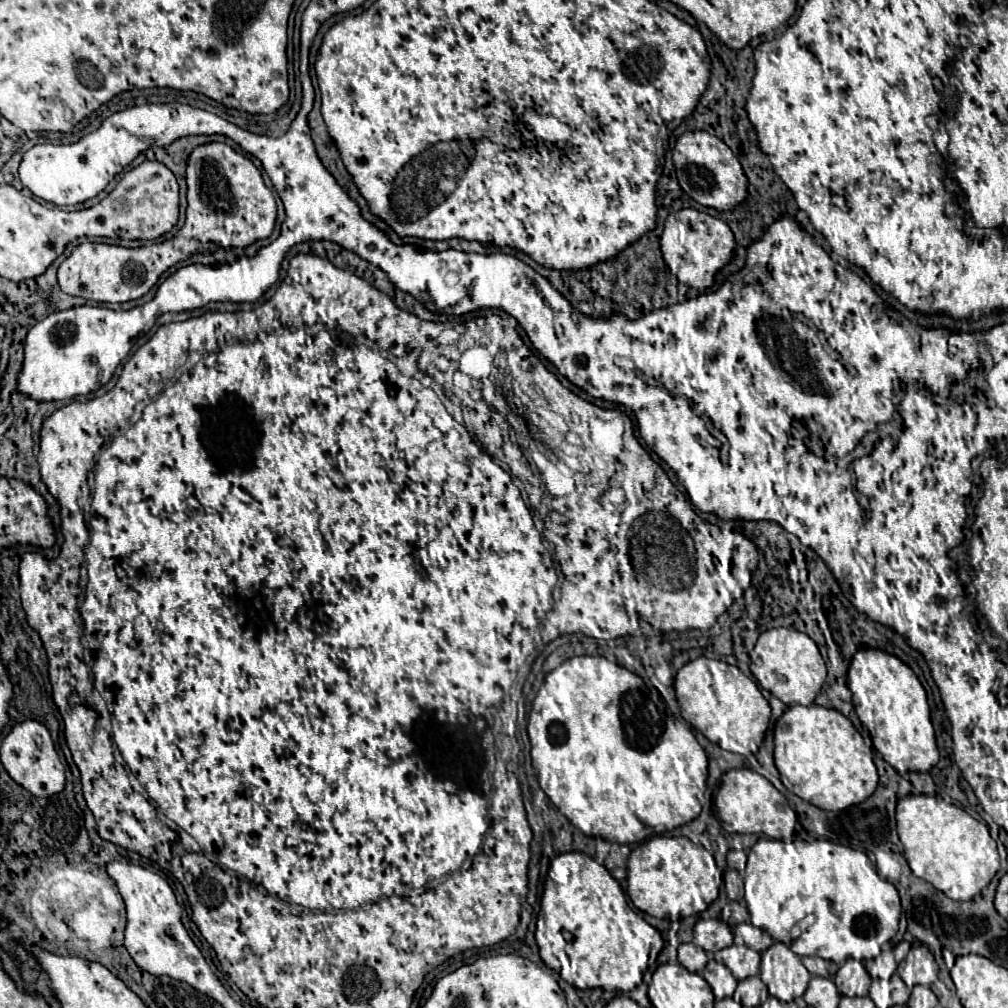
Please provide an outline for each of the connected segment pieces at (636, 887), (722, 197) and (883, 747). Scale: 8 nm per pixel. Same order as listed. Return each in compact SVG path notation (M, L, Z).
M652 837L640 843L628 857L628 895L634 907L658 917L678 921L706 907L718 897L722 873L714 863L714 857L688 837Z
M690 131L676 141L674 167L682 191L704 207L712 207L716 211L734 211L738 203L746 199L748 179L742 171L740 161L722 139L706 131Z
M858 649L848 669L848 687L852 691L854 709L886 763L898 773L930 771L938 763L940 755L926 691L916 673L904 661L882 649Z

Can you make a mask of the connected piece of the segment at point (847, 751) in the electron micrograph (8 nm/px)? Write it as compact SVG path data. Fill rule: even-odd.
M792 705L774 727L774 763L784 787L826 811L842 811L862 803L874 793L878 773L873 755L873 749L864 743L852 721L836 709Z

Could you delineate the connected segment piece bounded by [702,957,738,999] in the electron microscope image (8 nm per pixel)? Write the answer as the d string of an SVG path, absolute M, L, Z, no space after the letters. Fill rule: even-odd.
M710 957L710 961L708 961L708 965L706 965L702 977L710 983L710 987L712 987L714 995L716 995L716 999L732 997L732 993L734 993L734 989L736 989L736 983L738 983L738 981L734 979L734 975L730 973L730 969L724 967L722 963L714 961L712 957Z

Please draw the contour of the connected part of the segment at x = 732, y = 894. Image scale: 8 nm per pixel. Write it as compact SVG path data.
M728 869L728 871L724 873L724 885L726 885L726 895L728 895L728 899L738 901L738 903L744 903L744 879L740 877L738 871Z

